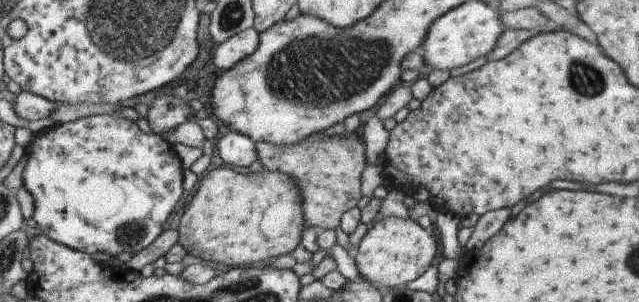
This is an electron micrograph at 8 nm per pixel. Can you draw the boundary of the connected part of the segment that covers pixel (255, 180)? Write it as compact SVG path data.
M227 167L216 168L201 179L197 191L187 203L176 228L178 233L176 242L189 254L211 263L215 261L227 269L265 261L270 257L279 257L291 253L300 243L300 231L305 226L300 203L301 194L296 181L284 173L265 169L237 173Z

